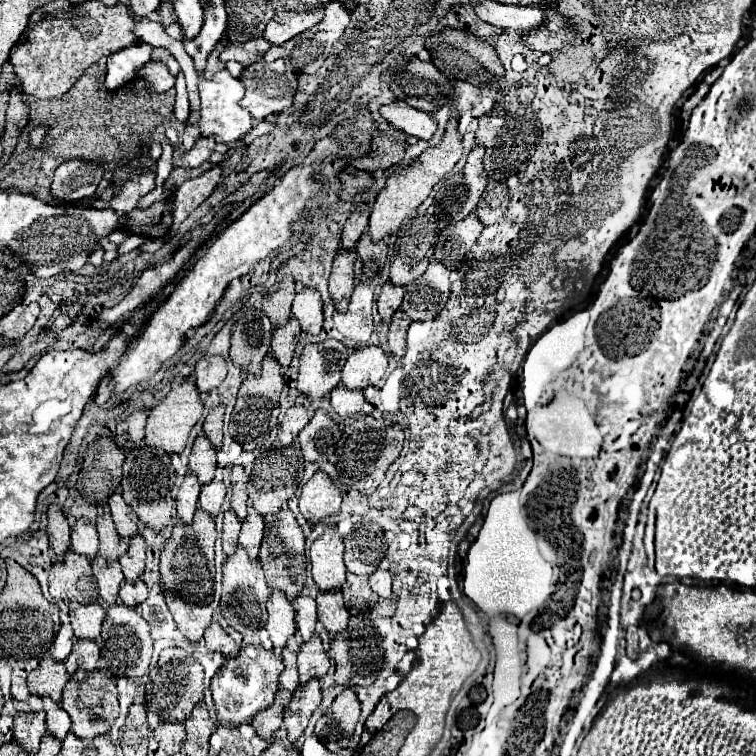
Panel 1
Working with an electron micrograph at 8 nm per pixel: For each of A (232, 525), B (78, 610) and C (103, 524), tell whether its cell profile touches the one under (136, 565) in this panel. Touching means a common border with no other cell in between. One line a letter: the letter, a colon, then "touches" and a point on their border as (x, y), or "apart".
A: apart
B: apart
C: touches (125, 550)

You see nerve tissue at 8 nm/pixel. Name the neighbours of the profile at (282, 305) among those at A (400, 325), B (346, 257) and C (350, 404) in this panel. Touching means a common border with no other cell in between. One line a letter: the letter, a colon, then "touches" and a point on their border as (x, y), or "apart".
A: apart
B: apart
C: apart

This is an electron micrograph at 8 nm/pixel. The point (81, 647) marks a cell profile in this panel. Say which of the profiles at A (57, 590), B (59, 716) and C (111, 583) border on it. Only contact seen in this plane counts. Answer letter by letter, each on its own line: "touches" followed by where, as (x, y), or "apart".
A: apart
B: apart
C: apart

